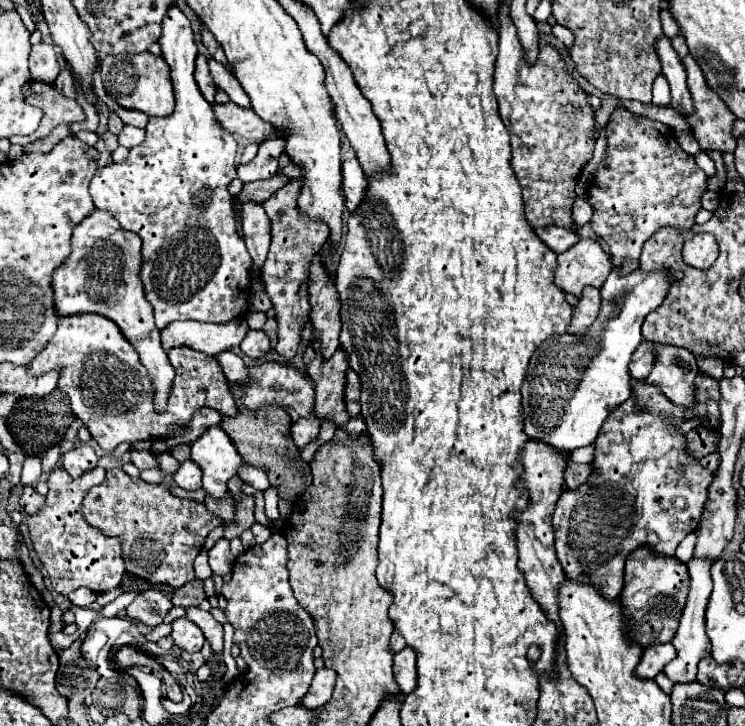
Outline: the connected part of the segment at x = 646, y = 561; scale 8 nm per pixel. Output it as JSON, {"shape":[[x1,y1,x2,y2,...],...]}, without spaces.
{"shape":[[641,545,629,555,625,565,625,587,621,591,621,601,625,603,625,609,629,609,629,615,637,619,637,623,633,623,633,635,637,635,641,647,669,643,673,639,687,603,687,595,689,569,675,555,657,555,649,545]]}

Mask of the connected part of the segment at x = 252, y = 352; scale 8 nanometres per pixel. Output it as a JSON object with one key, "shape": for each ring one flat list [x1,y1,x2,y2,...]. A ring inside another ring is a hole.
{"shape":[[249,329,245,339,241,341,241,349,251,359,263,359,265,353,269,351,269,339,267,339,267,335,263,331]]}

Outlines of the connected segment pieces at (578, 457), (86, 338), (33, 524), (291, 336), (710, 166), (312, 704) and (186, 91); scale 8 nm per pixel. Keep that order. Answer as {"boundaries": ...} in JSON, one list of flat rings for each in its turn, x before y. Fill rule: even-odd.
{"boundaries":[[[595,445,581,447,571,453,571,461,575,461,575,463,591,463,593,459,595,459]],[[81,313,59,317,57,323,59,327,55,337,35,355,27,367,27,373,41,377,53,369,59,369,61,375,57,389,67,393,75,417,83,421,91,437,107,453,111,453,119,443,167,439,187,427,193,413,203,407,217,409,225,417,235,417,239,411,235,397,229,391,229,381,213,355,205,355,191,347,171,347,175,381,167,399,167,409,157,413,153,409,155,385,149,379,149,371,111,319,95,313]],[[57,467,47,479,49,493,45,505,41,507,39,513,27,519,33,547,43,567,47,569,53,589,61,595,69,595,79,587,87,587,95,593,105,593,113,587,119,587,125,575,121,539,109,537,101,529,89,525,81,511,83,499,89,493,89,489,103,481,105,481,103,467,95,467,93,471,89,471,89,475,81,475,79,479,73,479,63,467]],[[291,179,285,187,281,187,277,193,273,193,265,203,265,213,271,219,271,249,269,255,261,267,261,277,265,291,273,303,275,319,277,319,277,353,291,361,297,353,301,333,305,323,309,321,309,265,313,259,313,253,317,253,327,237,329,237,329,225,321,219,311,219,309,215,301,213,297,199,301,193,301,179]],[[701,151,701,153,695,155,695,163,705,171,707,177,713,177,715,175,715,163,713,163,713,159,705,151]],[[329,667,317,669,317,675,313,677,313,683,311,683,305,699,301,701,301,705,309,707,309,709,323,707,331,699,331,695,333,695,335,679,337,679,337,673,333,669,329,669]],[[171,7,163,19,163,33,159,45,163,59,171,67,171,81,175,89,175,109,167,117,151,117,145,131,145,143,133,147,123,163,113,163,95,173,91,183,91,197,95,207,113,215,127,231,135,231,143,239,143,267,141,279,149,303,153,303,155,323,159,329,173,321,193,319,209,323,227,323,229,319,243,317,247,313,247,287,251,255,237,229,233,211,233,197,227,193,227,185,235,175,237,141,225,131,213,115,213,107,205,103,195,77,197,45,189,25,189,19]]]}

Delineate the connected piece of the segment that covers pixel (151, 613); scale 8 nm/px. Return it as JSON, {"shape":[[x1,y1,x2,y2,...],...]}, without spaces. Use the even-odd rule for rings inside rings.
{"shape":[[149,587,147,591,139,593,125,611,127,611,127,617,131,619,137,619,147,625,159,625,163,623,163,617,171,607,173,607,173,601,165,591,157,587]]}

